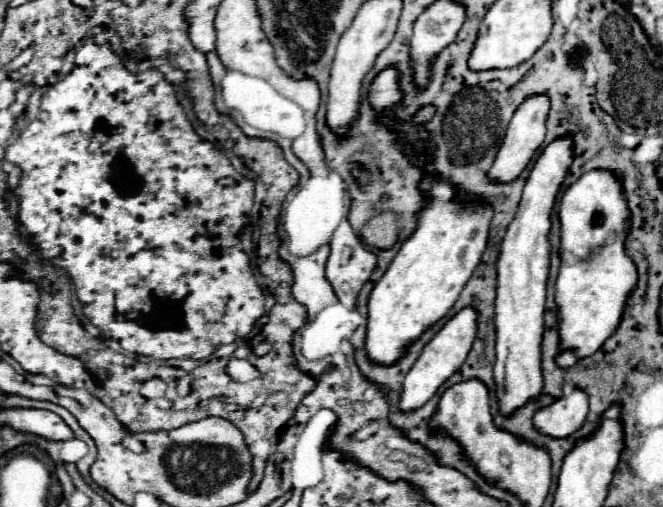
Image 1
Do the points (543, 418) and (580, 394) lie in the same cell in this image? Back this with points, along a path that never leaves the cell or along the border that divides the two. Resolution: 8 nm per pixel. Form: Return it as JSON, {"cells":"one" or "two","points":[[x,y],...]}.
{"cells":"one","points":[[564,414]]}

